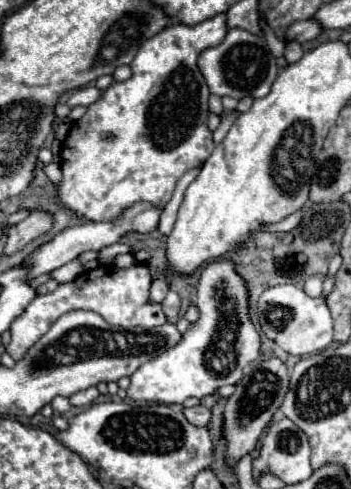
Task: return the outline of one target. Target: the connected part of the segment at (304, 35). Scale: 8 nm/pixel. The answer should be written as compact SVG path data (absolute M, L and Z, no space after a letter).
M300 20L294 22L286 28L286 40L296 40L296 42L308 42L314 40L320 34L320 24L316 20Z

